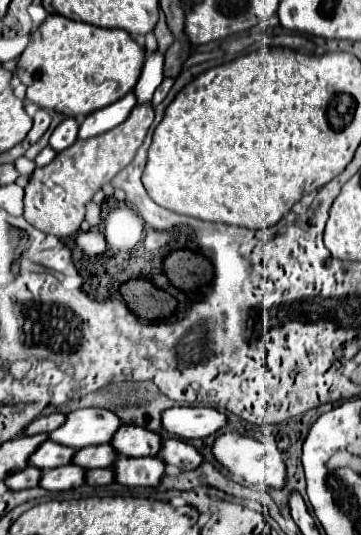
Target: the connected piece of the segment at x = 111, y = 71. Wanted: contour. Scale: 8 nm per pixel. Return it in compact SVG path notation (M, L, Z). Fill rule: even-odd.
M48 16L30 34L16 74L26 86L30 102L78 118L124 98L136 86L144 60L144 46L124 30L106 30L64 16Z

